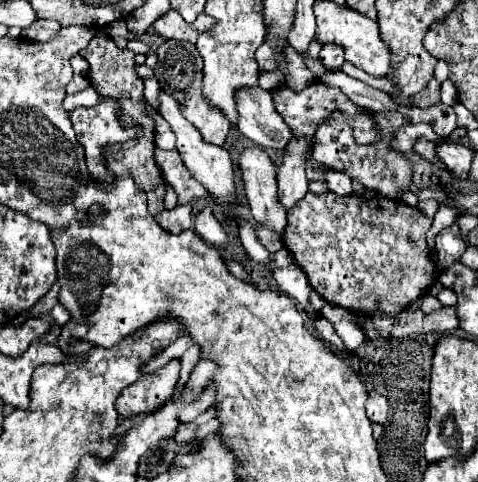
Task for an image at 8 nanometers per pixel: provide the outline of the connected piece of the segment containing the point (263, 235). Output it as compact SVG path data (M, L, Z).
M256 224L256 236L260 240L260 244L268 250L268 252L276 253L284 244L282 244L282 236L276 232L270 232L270 228L264 228L264 224Z

